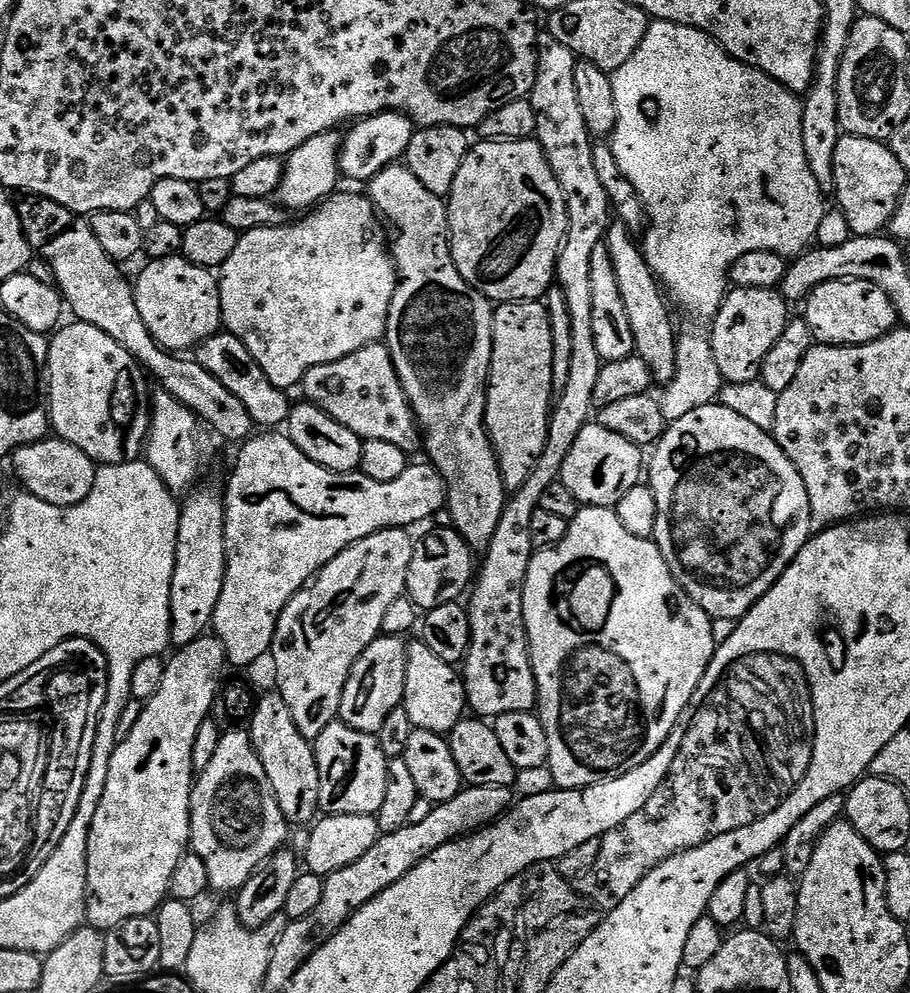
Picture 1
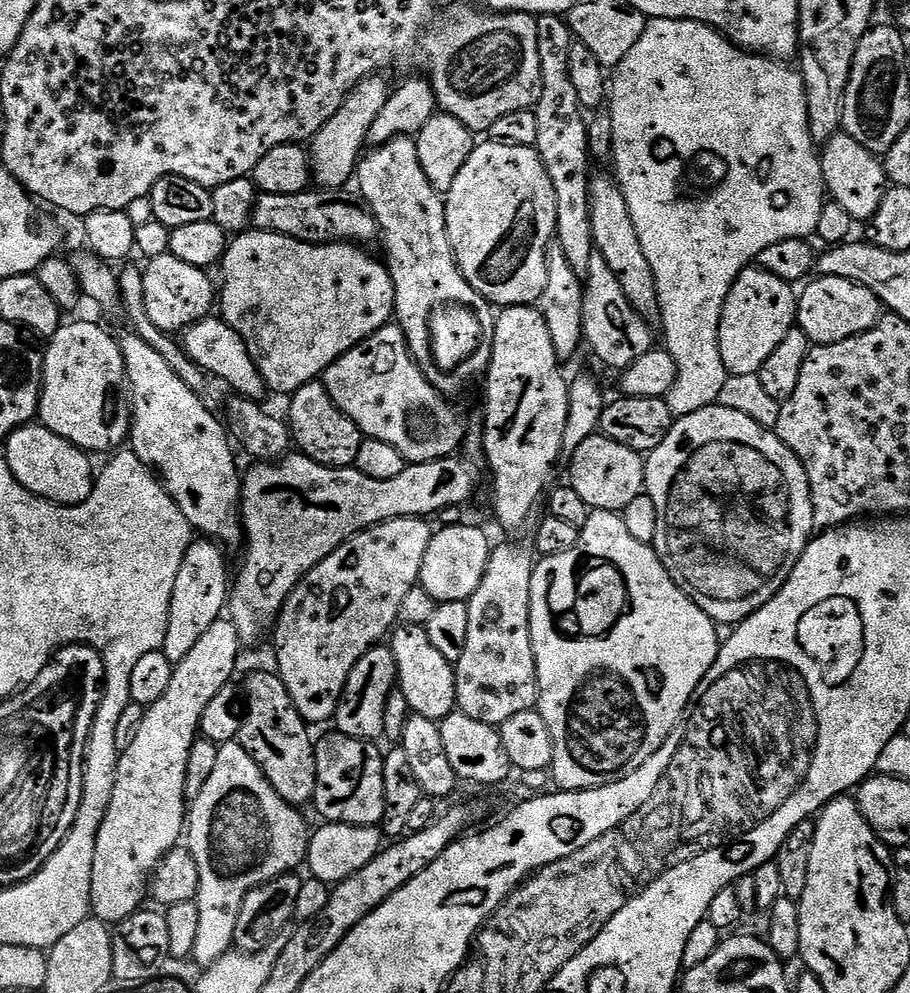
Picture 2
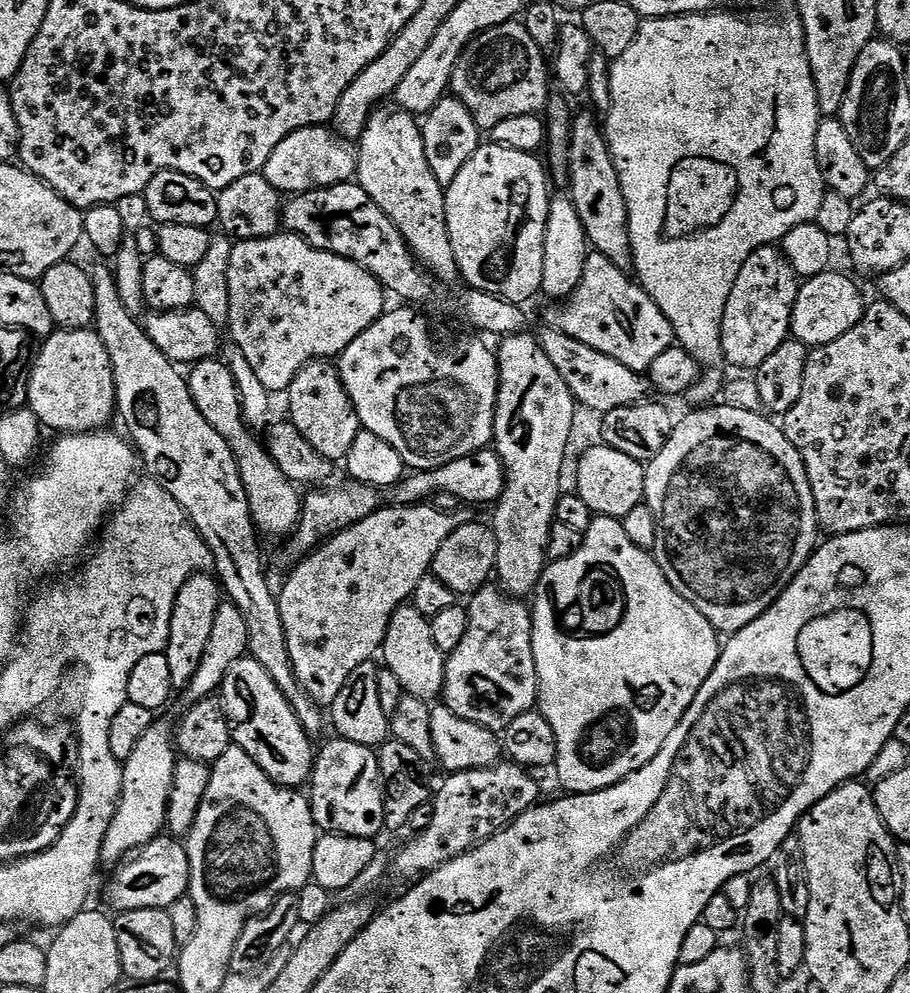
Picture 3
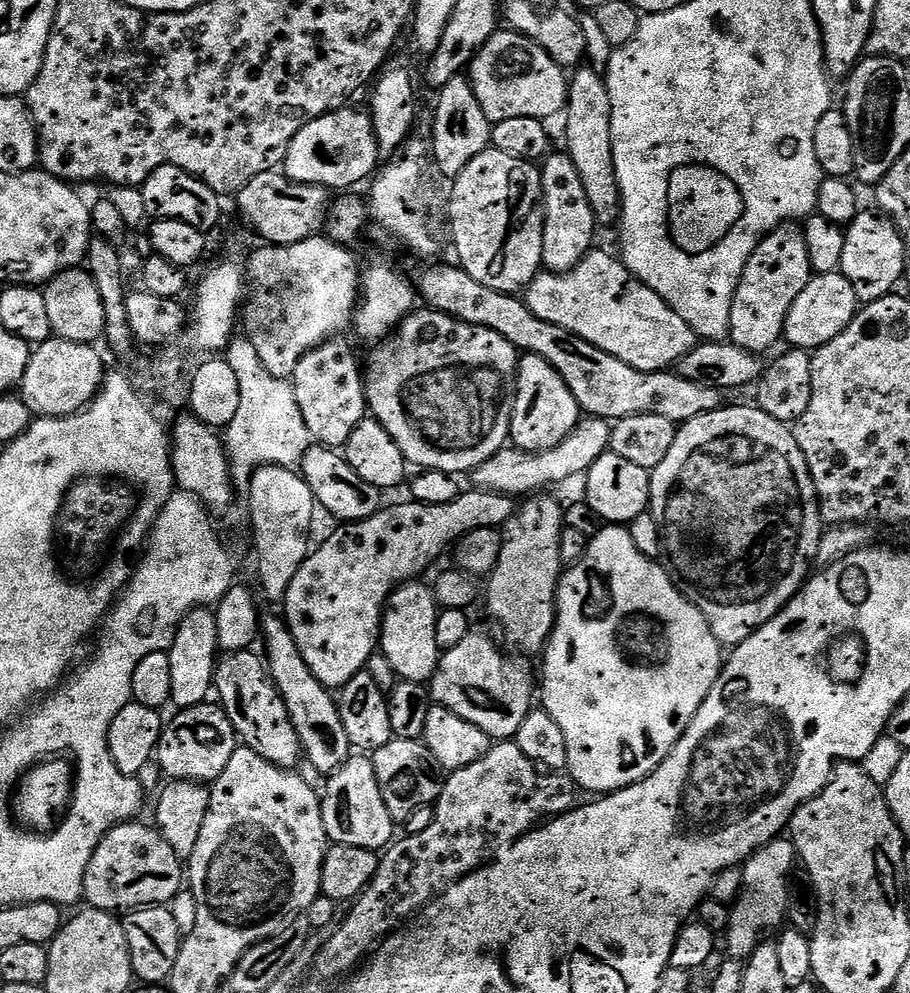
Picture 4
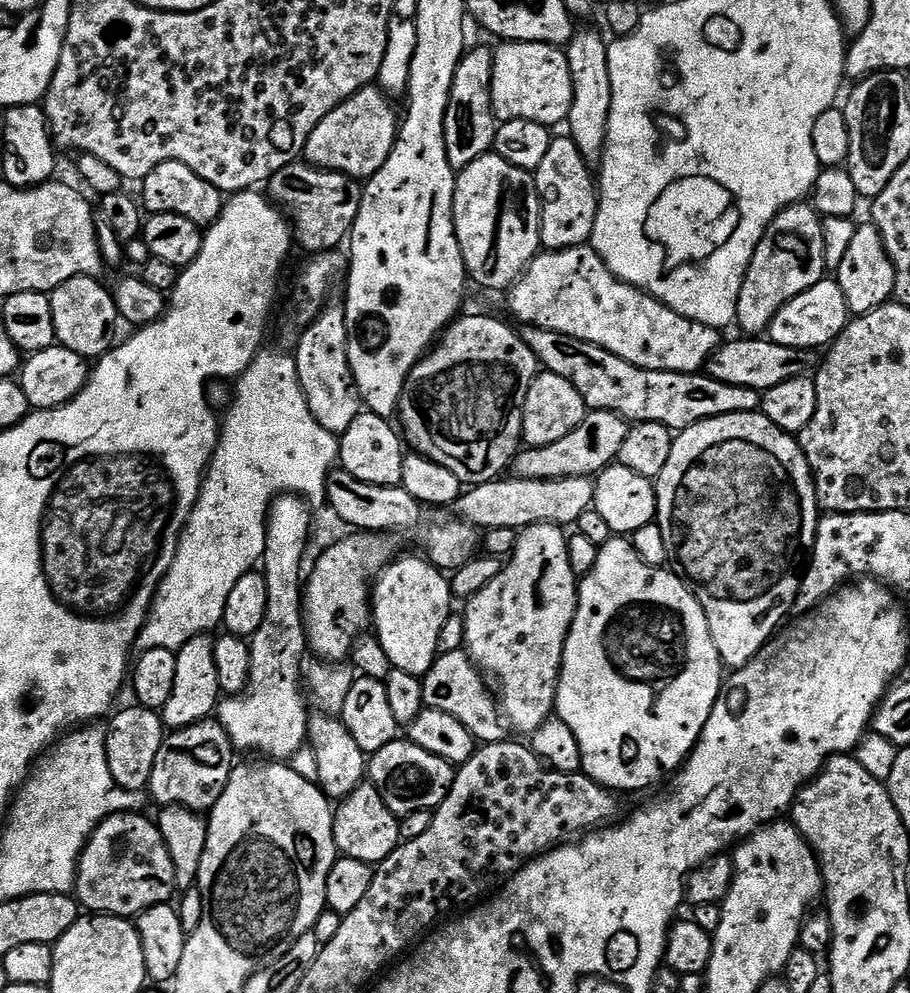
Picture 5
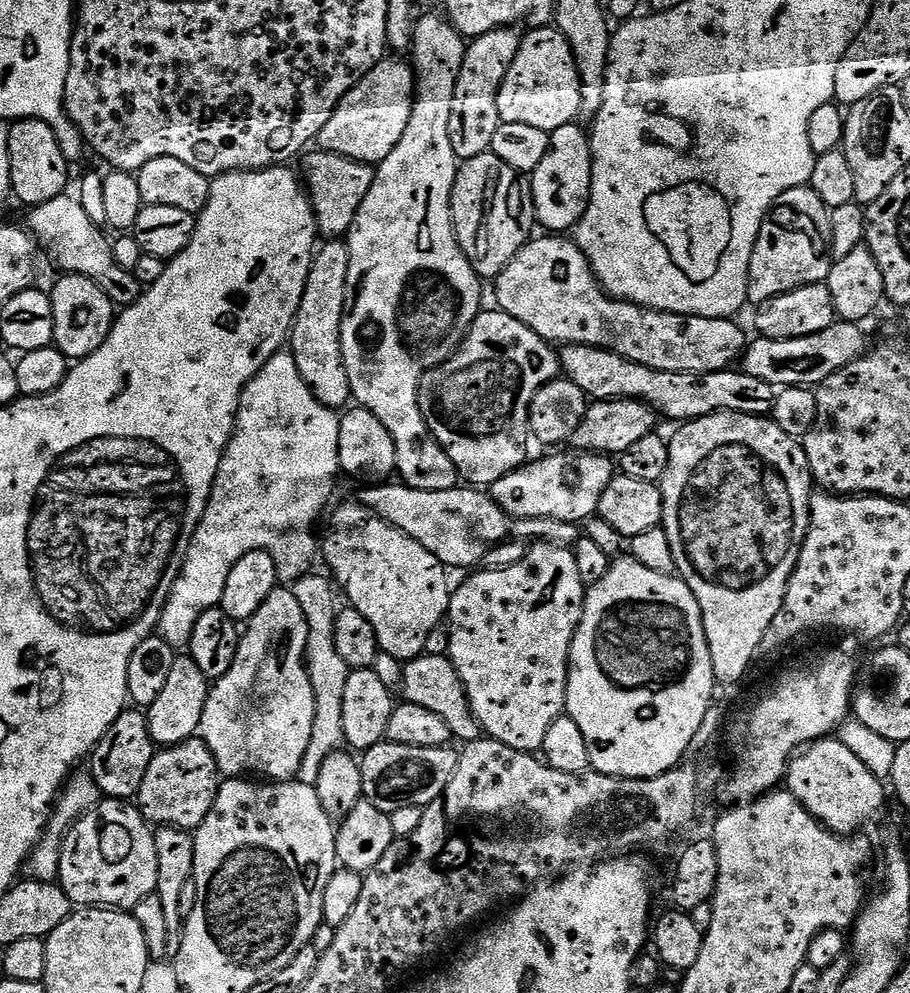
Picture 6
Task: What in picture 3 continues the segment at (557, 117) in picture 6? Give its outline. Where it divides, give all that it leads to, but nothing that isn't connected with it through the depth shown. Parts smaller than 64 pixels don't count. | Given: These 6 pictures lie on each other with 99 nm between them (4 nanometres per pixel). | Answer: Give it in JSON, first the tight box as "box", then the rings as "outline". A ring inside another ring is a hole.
{"box":[450,22,550,130],"outline":[[[509,22],[499,24],[490,30],[472,37],[471,42],[464,48],[460,61],[452,71],[452,82],[450,85],[451,95],[470,110],[474,122],[481,130],[490,130],[498,126],[505,118],[518,118],[518,114],[530,114],[535,116],[543,113],[548,107],[550,93],[548,93],[548,80],[550,84],[550,72],[546,67],[546,56],[530,38],[530,34],[524,29],[523,23]]]}

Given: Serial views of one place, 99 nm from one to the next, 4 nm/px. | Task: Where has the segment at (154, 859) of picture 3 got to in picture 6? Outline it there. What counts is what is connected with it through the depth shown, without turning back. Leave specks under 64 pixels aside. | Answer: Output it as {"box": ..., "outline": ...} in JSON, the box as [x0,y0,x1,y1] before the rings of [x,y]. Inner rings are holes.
{"box":[58,799,158,910],"outline":[[[101,799],[91,812],[85,812],[74,825],[74,833],[65,835],[60,849],[58,883],[73,906],[99,906],[117,910],[133,910],[143,899],[155,893],[158,886],[158,850],[156,832],[140,813],[135,803]]]}

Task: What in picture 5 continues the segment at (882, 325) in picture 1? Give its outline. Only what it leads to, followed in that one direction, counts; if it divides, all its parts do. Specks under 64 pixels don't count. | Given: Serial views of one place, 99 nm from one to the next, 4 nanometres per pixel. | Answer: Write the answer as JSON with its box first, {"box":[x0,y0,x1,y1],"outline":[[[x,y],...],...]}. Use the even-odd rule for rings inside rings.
{"box":[766,278,850,350],"outline":[[[825,278],[810,286],[810,290],[786,302],[782,310],[774,314],[766,336],[778,346],[790,346],[801,350],[817,350],[816,348],[824,350],[839,338],[849,321],[850,313],[840,285],[835,279]]]}

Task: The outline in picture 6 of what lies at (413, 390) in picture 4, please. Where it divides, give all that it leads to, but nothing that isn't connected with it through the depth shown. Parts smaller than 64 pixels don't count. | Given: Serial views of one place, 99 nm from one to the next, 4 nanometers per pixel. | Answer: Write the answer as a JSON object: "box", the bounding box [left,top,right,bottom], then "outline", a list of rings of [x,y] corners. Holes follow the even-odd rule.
{"box":[418,310,561,486],"outline":[[[499,310],[481,311],[472,323],[468,336],[459,350],[444,364],[432,368],[422,378],[418,402],[430,434],[442,446],[442,450],[454,462],[459,479],[472,486],[490,486],[515,468],[523,468],[528,456],[530,441],[530,406],[534,394],[561,375],[557,349],[534,330],[530,330],[518,318]]]}

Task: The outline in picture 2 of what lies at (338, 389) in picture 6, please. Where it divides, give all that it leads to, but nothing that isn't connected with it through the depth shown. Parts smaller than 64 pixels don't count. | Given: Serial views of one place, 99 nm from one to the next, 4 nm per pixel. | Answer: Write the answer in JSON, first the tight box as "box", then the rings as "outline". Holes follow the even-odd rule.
{"box":[286,383,362,468],"outline":[[[323,383],[304,384],[291,393],[286,423],[292,433],[295,447],[314,462],[327,468],[351,468],[355,465],[362,433],[324,392]]]}

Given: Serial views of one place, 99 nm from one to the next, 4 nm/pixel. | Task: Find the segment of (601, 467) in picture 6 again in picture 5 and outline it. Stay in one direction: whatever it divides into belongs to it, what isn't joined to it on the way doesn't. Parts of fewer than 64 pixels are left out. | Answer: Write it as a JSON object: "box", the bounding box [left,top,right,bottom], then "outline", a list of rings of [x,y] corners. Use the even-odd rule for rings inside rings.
{"box":[454,476,596,529],"outline":[[[563,476],[560,480],[521,480],[519,478],[501,478],[491,480],[485,484],[478,484],[461,491],[454,505],[455,515],[469,524],[476,525],[477,529],[490,528],[528,528],[532,524],[558,524],[561,526],[575,525],[576,519],[587,508],[592,507],[592,495],[596,489],[595,483],[586,476]]]}

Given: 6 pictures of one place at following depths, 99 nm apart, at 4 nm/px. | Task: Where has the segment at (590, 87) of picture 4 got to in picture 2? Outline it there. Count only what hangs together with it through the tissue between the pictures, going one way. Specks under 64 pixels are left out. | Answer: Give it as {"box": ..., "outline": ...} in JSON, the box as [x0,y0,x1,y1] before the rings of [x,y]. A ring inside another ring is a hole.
{"box":[588,175,660,322],"outline":[[[593,175],[588,181],[588,217],[595,251],[606,258],[606,266],[610,266],[614,278],[618,278],[622,294],[626,294],[630,306],[634,306],[638,315],[649,322],[659,321],[660,303],[654,270],[650,270],[650,262],[646,262],[646,254],[642,254],[642,242],[638,242],[638,230],[634,230],[634,222],[619,183],[611,175],[608,176]]]}

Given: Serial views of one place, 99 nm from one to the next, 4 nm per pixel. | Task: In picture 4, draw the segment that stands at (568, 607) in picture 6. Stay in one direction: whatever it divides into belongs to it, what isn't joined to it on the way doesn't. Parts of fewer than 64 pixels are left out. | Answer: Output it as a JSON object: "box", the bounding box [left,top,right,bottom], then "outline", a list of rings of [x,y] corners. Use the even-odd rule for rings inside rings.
{"box":[486,495,564,653],"outline":[[[533,495],[513,511],[502,529],[503,544],[496,569],[486,580],[488,612],[500,623],[505,638],[517,648],[517,653],[543,653],[556,621],[556,585],[562,575],[560,529],[564,527],[564,513],[562,504],[548,496],[551,495]]]}

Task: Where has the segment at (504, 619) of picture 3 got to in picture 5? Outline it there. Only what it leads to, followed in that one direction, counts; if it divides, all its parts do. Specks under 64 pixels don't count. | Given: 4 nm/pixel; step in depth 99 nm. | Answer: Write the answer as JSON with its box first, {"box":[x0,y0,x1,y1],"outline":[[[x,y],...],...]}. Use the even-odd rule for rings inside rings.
{"box":[422,652,506,744],"outline":[[[440,652],[432,669],[422,677],[422,698],[425,708],[442,710],[442,714],[451,714],[458,718],[466,730],[484,744],[499,744],[505,739],[506,721],[500,714],[493,693],[486,685],[485,677],[473,664],[467,652]]]}

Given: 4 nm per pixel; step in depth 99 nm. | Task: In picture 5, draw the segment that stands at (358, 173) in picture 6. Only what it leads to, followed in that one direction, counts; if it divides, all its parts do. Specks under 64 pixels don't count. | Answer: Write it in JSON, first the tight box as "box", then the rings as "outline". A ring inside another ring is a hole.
{"box":[266,162,362,254],"outline":[[[293,162],[268,179],[266,192],[272,203],[286,213],[292,226],[295,243],[299,247],[301,244],[308,254],[319,254],[339,249],[349,239],[352,223],[358,218],[362,184],[361,181],[353,180],[352,177],[341,172],[314,168],[307,162]]]}

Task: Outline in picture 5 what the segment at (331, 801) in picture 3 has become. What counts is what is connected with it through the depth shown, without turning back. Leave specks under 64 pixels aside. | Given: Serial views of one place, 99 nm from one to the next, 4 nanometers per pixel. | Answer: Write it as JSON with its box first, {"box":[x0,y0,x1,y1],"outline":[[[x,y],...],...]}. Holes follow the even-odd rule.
{"box":[332,782,401,866],"outline":[[[365,782],[354,789],[349,796],[335,805],[332,817],[334,842],[340,856],[349,856],[358,862],[373,866],[381,864],[401,844],[400,820],[382,802],[382,794],[371,782]]]}

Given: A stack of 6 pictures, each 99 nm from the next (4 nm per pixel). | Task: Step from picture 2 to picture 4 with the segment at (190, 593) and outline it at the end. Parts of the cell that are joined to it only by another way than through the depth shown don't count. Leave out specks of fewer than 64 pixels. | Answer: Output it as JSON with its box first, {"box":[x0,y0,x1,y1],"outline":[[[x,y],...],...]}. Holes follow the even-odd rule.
{"box":[167,606,219,709],"outline":[[[197,606],[185,614],[176,628],[174,642],[167,651],[170,658],[171,703],[177,704],[177,709],[193,708],[195,704],[203,704],[209,699],[218,667],[219,645],[218,622],[211,607]]]}

